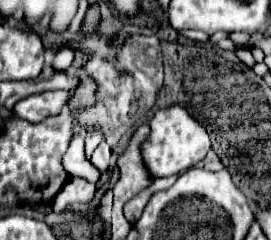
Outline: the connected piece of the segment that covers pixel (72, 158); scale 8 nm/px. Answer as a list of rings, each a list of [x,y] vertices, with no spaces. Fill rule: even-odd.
[[[77,135],[71,139],[69,143],[69,149],[67,153],[63,155],[63,167],[65,171],[73,177],[87,177],[91,183],[97,183],[101,173],[99,169],[95,169],[87,159],[85,159],[85,151],[83,151],[83,145],[85,145],[85,137],[83,135]]]

